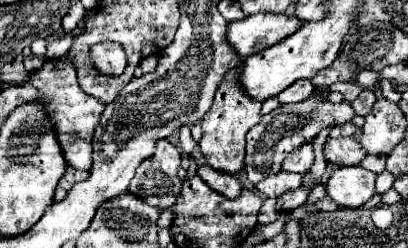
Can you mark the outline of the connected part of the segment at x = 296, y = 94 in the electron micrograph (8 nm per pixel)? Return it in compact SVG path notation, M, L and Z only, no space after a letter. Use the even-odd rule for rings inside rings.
M299 79L293 85L289 85L287 89L283 89L283 93L277 95L277 99L281 103L295 103L295 101L303 101L313 93L313 83L309 79Z

